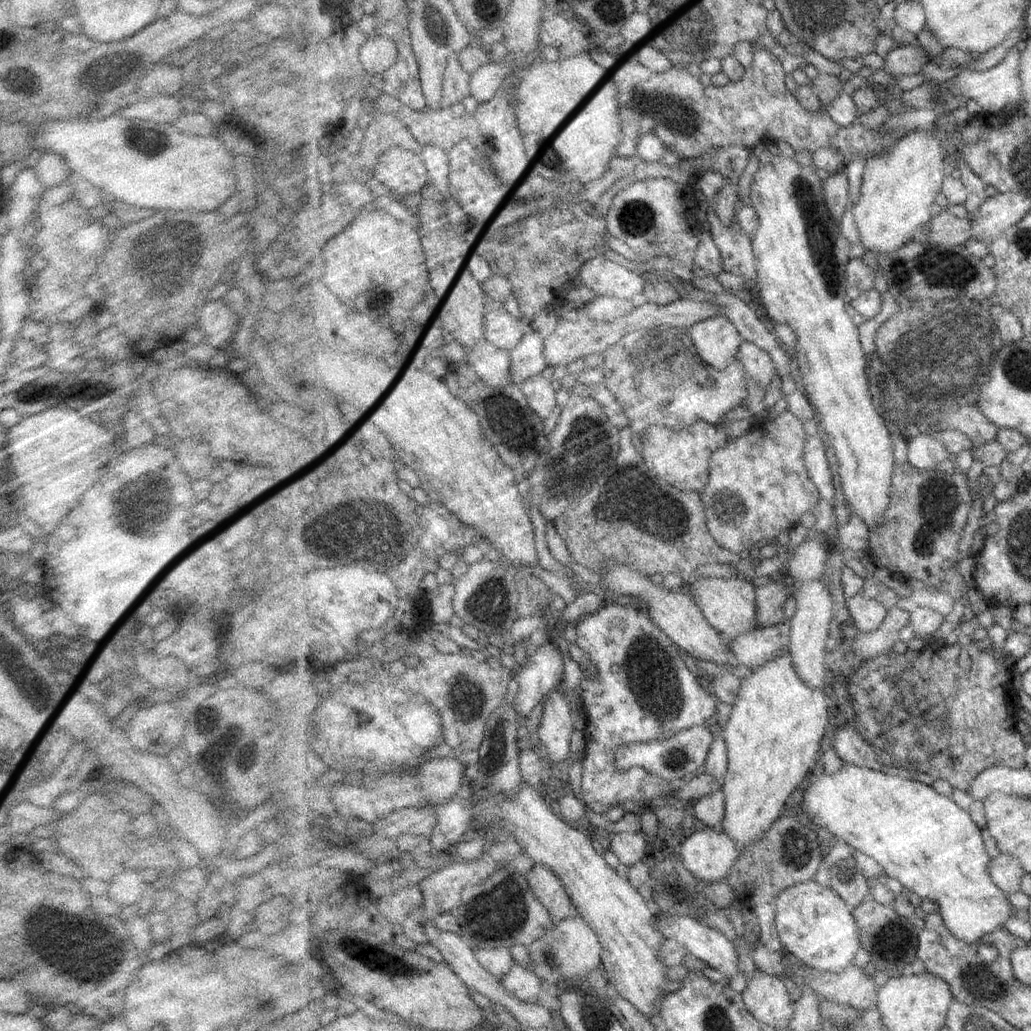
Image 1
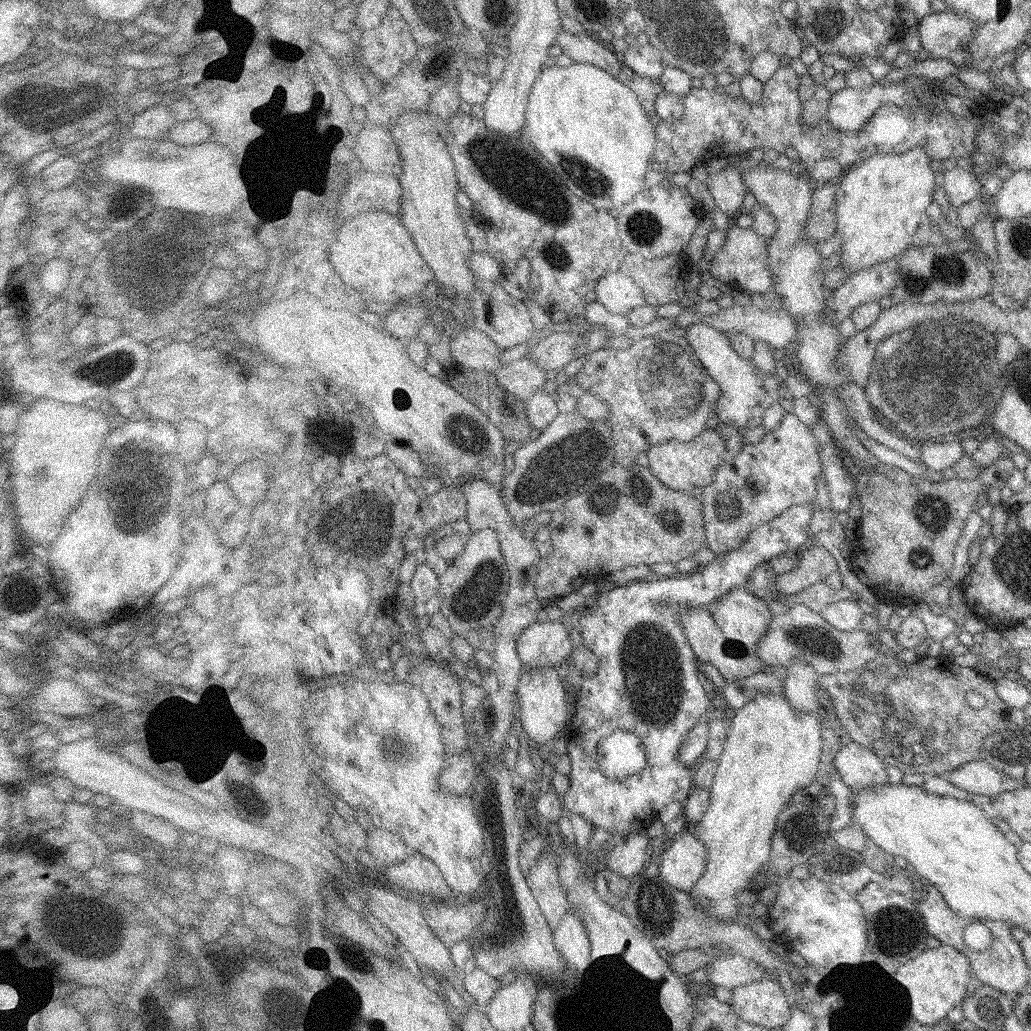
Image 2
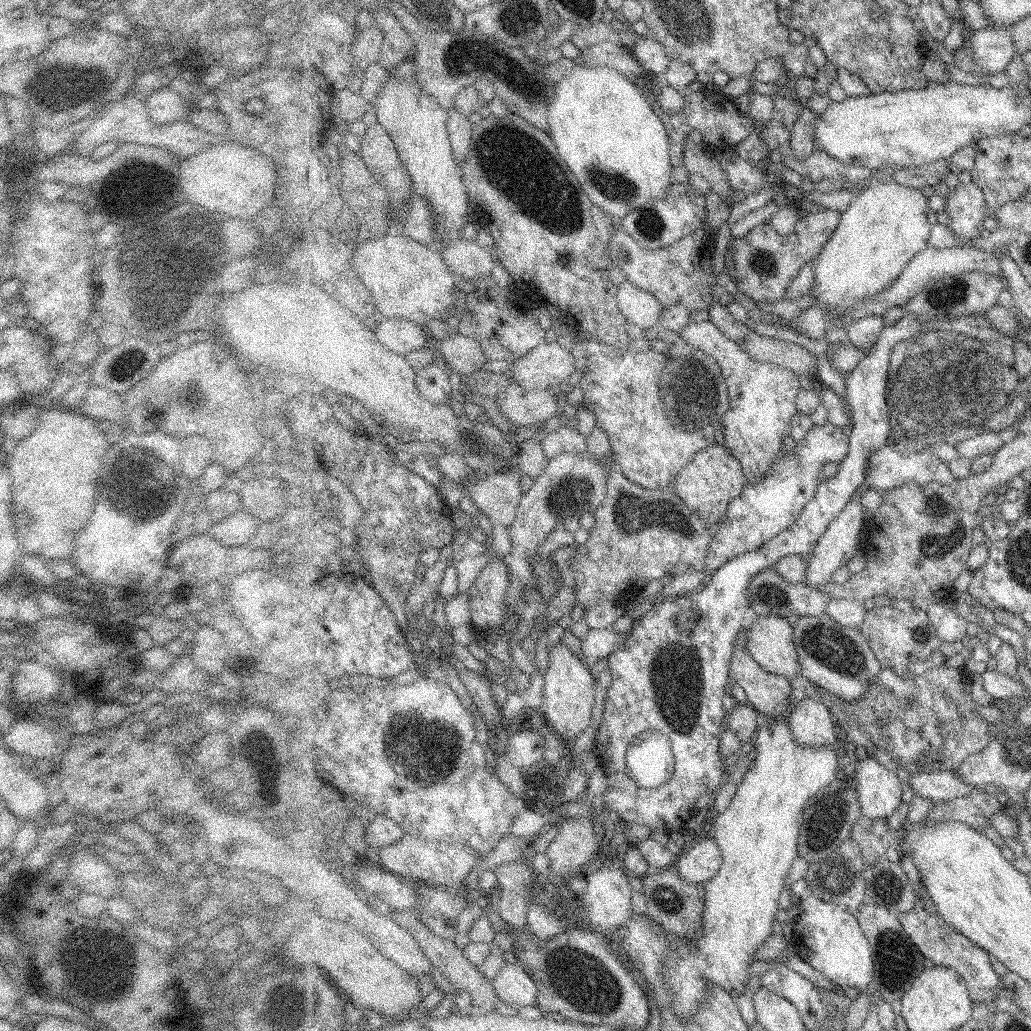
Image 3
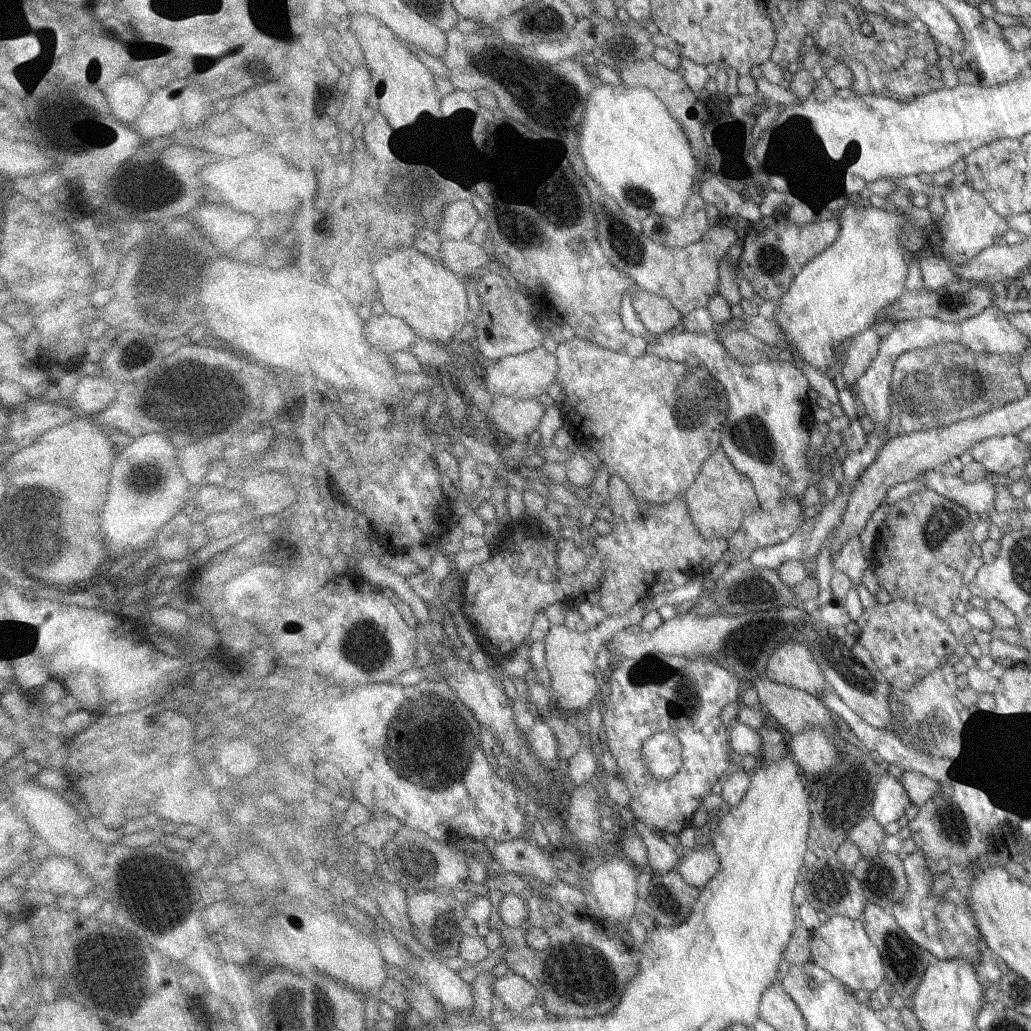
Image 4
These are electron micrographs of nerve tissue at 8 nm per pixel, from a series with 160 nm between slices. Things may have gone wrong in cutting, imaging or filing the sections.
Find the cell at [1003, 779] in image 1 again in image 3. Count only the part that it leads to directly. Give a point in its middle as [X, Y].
[944, 786]

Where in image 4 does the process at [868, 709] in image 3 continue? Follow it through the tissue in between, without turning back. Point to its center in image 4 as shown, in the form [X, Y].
[930, 718]

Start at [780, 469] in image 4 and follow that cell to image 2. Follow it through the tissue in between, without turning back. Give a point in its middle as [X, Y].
[748, 392]

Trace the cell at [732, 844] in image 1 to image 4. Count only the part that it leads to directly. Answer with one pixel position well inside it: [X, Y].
[699, 867]

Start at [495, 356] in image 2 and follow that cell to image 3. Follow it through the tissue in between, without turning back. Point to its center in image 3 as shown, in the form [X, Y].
[464, 355]

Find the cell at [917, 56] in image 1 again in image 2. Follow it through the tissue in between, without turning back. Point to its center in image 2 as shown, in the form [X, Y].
[942, 33]

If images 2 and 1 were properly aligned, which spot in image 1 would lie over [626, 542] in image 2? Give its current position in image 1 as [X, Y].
[636, 554]

